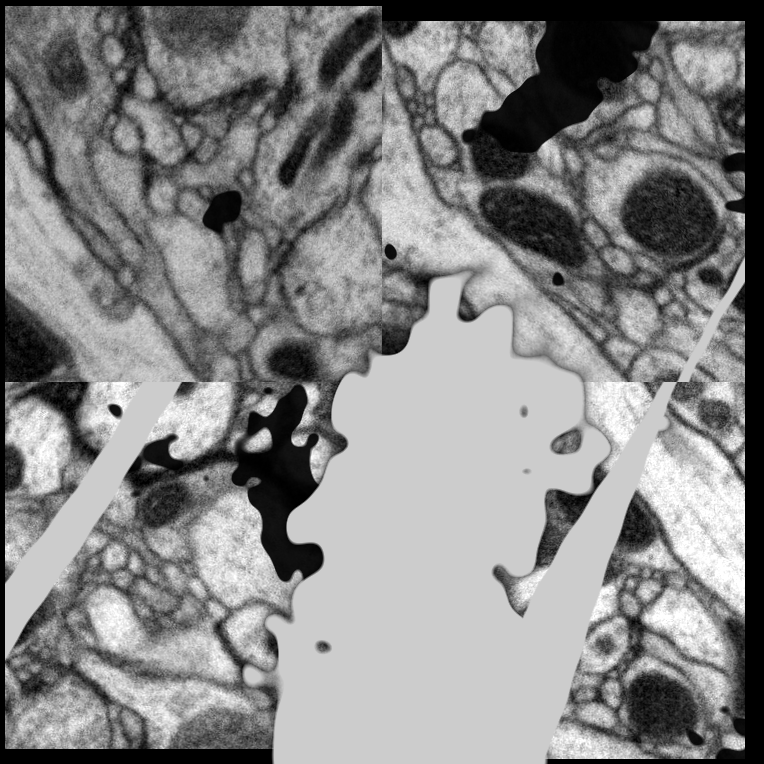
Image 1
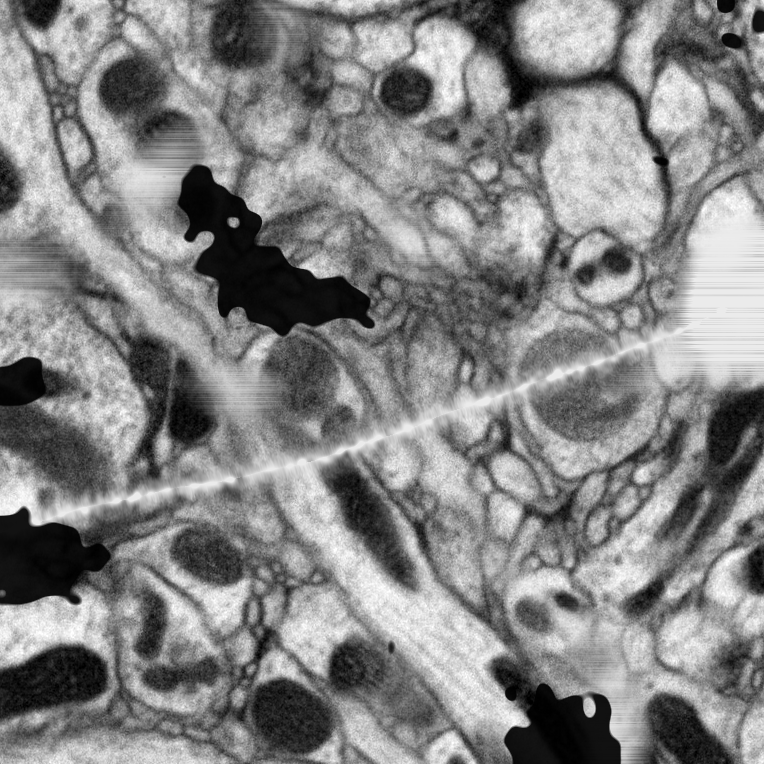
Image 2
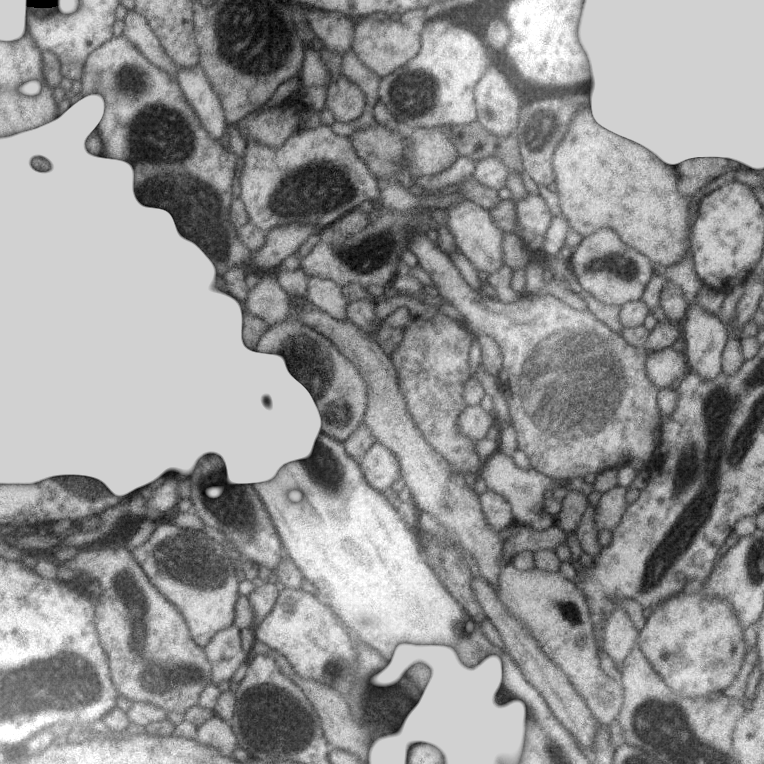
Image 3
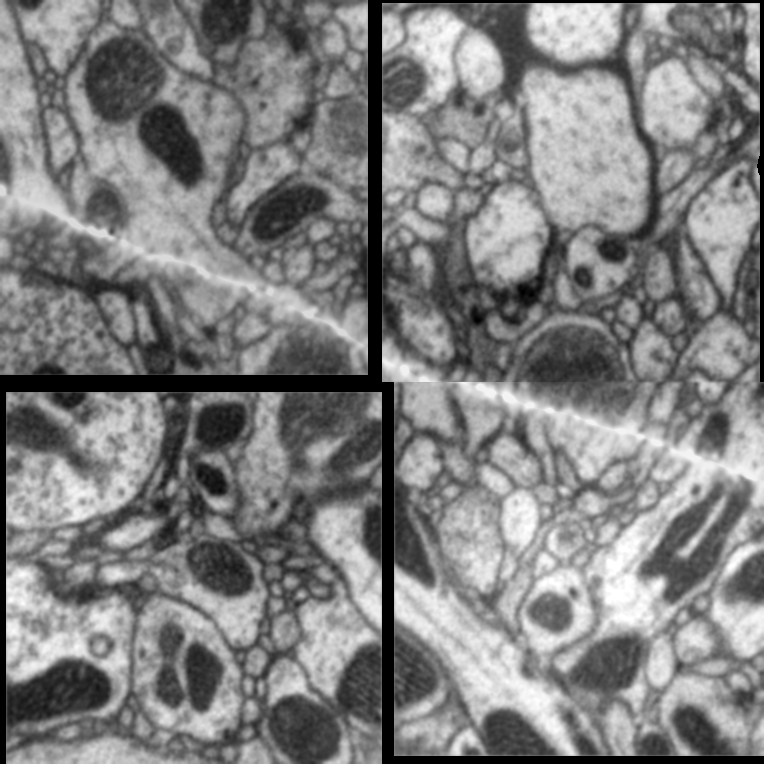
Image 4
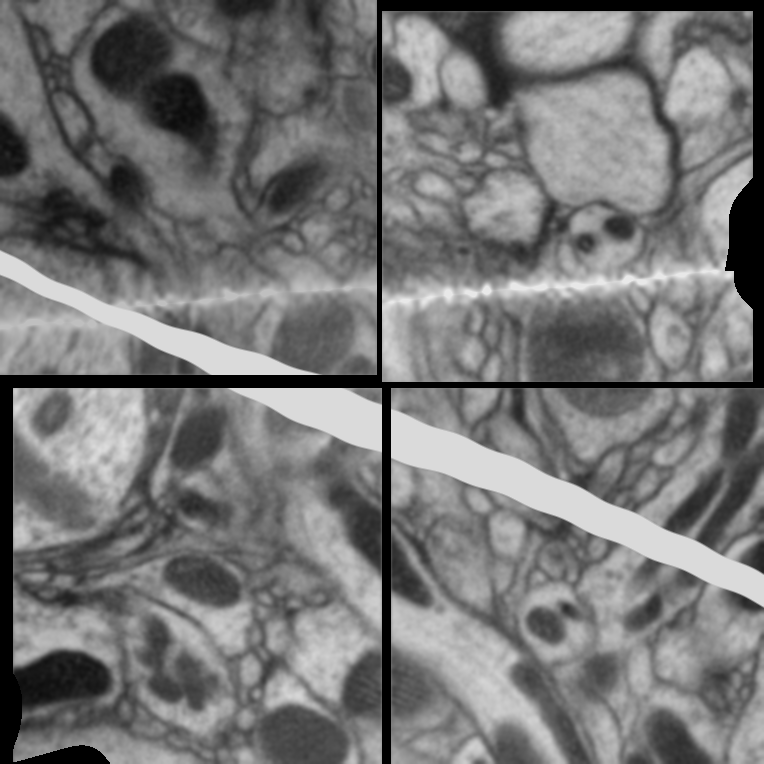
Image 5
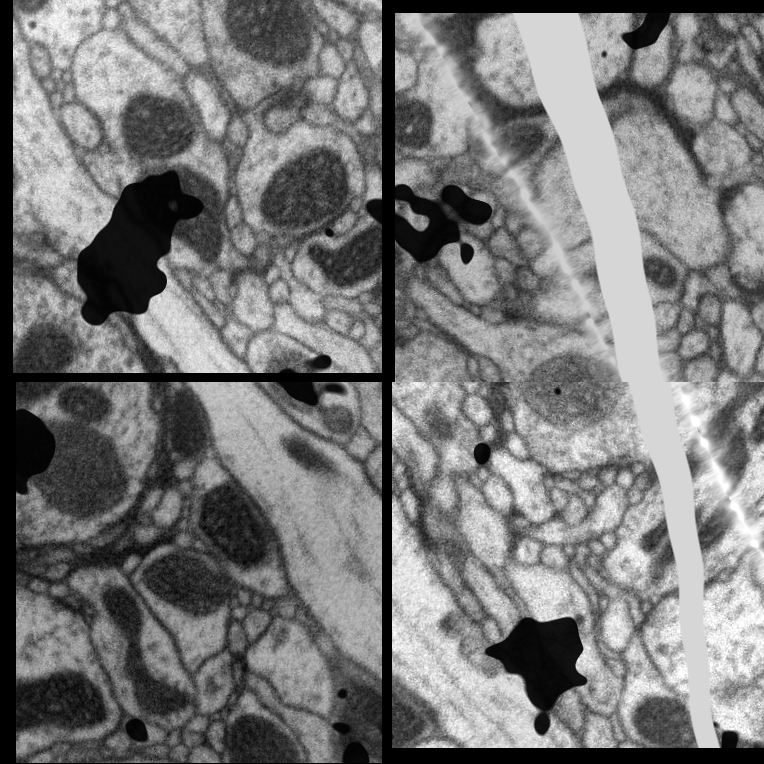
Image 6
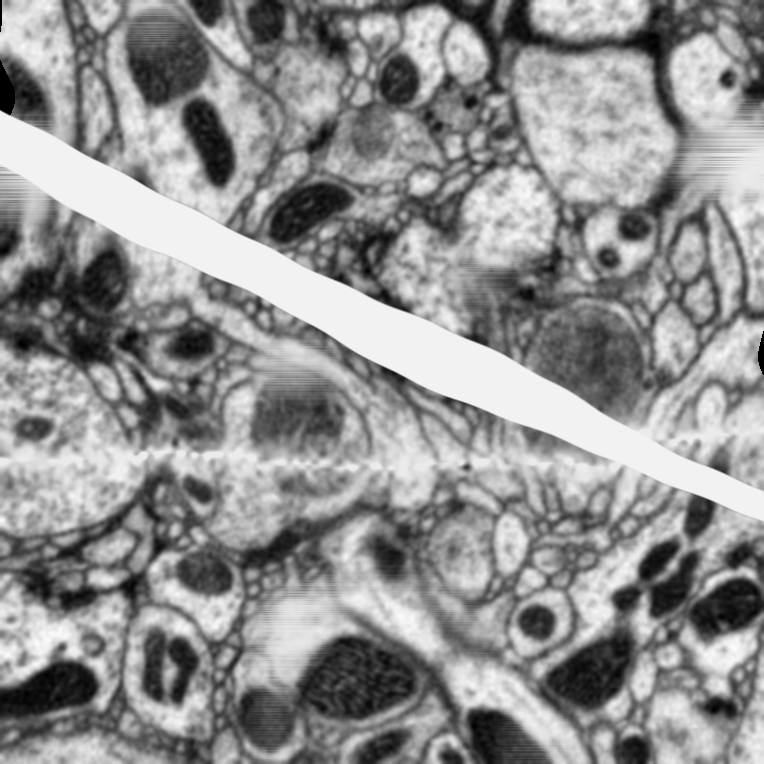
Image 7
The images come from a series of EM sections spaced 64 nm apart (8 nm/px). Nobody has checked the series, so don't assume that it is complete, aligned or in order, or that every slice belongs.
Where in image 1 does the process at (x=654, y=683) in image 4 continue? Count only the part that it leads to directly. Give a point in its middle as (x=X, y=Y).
(x=253, y=258)

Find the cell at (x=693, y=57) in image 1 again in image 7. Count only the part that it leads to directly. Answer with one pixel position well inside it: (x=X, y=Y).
(x=381, y=31)

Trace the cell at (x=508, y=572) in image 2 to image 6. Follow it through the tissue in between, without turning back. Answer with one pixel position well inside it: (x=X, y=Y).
(x=609, y=509)

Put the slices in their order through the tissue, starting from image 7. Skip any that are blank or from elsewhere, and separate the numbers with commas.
7, 4, 5, 2, 3, 6, 1

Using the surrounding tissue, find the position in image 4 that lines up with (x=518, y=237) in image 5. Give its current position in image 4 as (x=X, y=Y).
(x=516, y=273)

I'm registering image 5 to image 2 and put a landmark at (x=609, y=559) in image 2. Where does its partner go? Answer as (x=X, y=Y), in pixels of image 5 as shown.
(x=610, y=574)

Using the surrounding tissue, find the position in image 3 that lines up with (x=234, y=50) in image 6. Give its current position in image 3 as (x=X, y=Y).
(x=222, y=66)

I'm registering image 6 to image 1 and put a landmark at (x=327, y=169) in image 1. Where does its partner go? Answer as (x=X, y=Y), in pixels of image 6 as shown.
(x=719, y=537)

